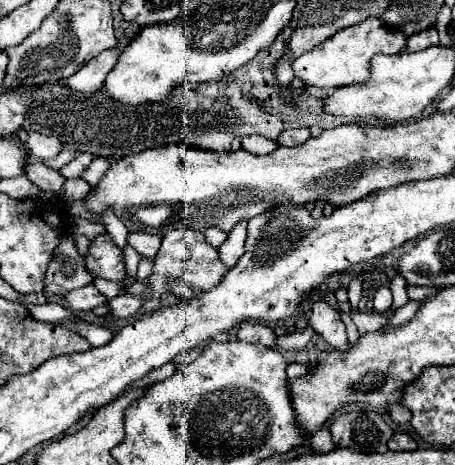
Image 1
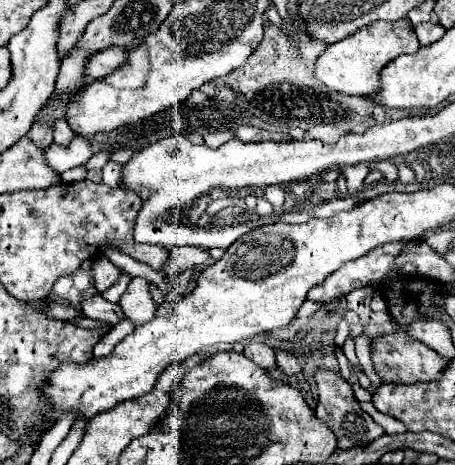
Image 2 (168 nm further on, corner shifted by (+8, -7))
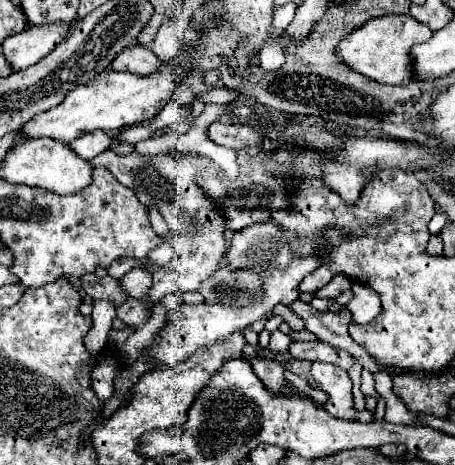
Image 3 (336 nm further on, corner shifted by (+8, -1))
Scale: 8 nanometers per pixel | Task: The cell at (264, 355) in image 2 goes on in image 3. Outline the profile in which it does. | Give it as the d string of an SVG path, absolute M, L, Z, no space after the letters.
M252 357L250 363L254 373L264 381L264 385L272 393L284 391L284 367L280 361L268 359L268 357Z

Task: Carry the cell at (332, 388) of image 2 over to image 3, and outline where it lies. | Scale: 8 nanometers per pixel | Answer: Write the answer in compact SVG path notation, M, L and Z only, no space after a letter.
M314 361L310 373L312 373L314 381L320 385L320 389L324 393L328 393L328 401L326 401L324 409L332 417L346 419L346 421L358 421L358 423L372 423L374 421L372 411L368 411L368 409L356 411L354 409L352 381L342 367L332 365L332 363Z

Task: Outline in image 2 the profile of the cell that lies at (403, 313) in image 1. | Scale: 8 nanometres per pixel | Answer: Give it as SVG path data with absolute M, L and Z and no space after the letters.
M360 335L360 337L354 339L356 355L358 355L360 365L364 367L364 373L368 375L368 379L372 381L372 385L380 385L382 381L378 379L378 375L376 375L376 371L374 371L374 367L372 367L372 361L370 361L370 343L372 343L372 339L370 339L370 337L364 337L364 335Z

